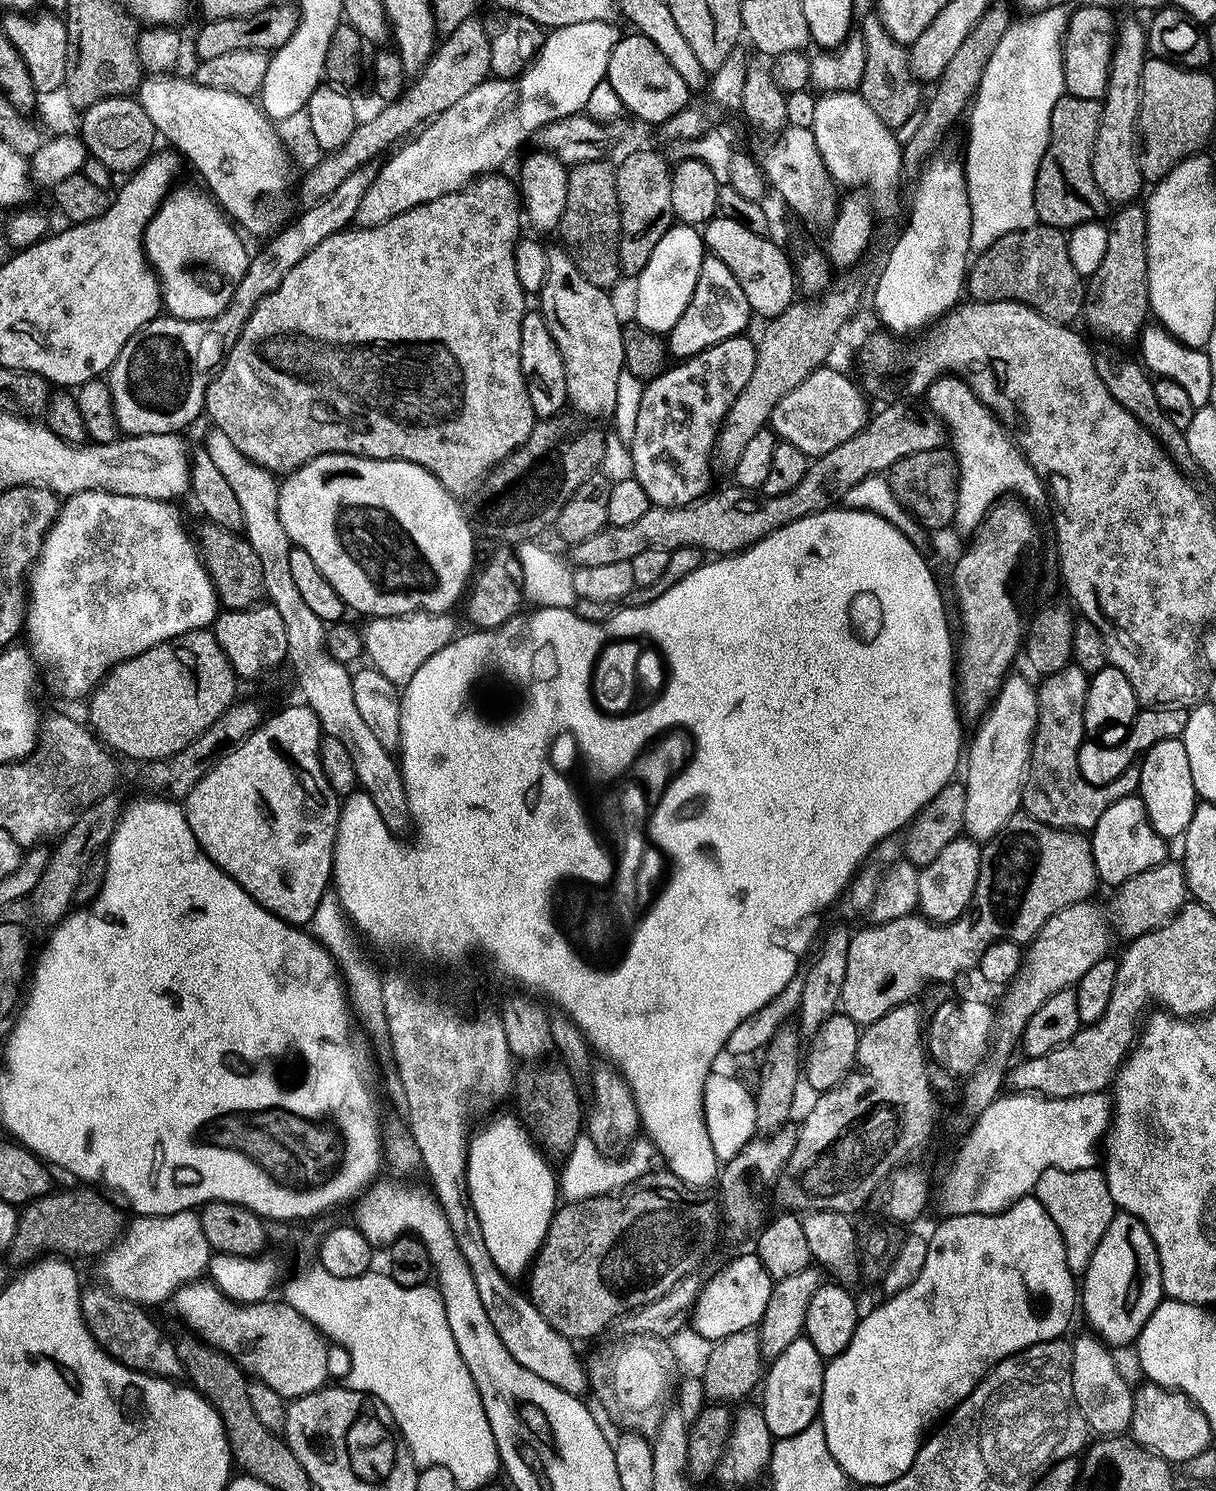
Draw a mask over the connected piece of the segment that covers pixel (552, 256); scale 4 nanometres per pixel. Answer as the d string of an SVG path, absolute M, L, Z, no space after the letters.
M548 252L546 278L538 293L538 311L546 318L546 326L550 326L550 334L554 334L566 366L571 411L592 422L600 422L596 420L615 413L618 374L624 370L622 319L616 313L615 302L608 296L611 295L605 289L584 277L567 252Z

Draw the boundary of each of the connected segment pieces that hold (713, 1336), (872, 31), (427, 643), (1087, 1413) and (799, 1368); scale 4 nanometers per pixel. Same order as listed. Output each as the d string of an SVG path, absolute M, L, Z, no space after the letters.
M754 1254L736 1256L721 1272L716 1272L697 1291L696 1302L690 1313L690 1324L707 1342L725 1340L730 1334L755 1329L764 1317L766 1302L770 1302L772 1276Z
M869 14L864 20L864 25L859 25L858 30L863 34L866 46L866 67L862 69L862 82L858 89L860 97L864 99L866 106L870 106L870 110L874 110L874 114L878 114L878 118L882 118L886 127L893 130L901 130L900 128L904 127L907 129L913 123L917 113L921 111L922 84L910 70L905 45L890 38L879 16L875 14Z
M419 611L369 619L369 624L362 628L362 639L364 652L372 659L369 660L371 667L377 668L382 675L390 678L392 684L407 685L414 678L414 674L418 674L422 662L444 651L444 647L453 643L457 632L456 620L452 616L454 615Z
M1095 1335L1080 1336L1070 1344L1072 1358L1072 1393L1084 1422L1101 1437L1124 1434L1129 1431L1133 1389L1128 1388L1116 1360L1109 1349Z
M806 1338L790 1342L786 1350L775 1353L771 1360L772 1365L769 1368L767 1365L762 1376L762 1407L766 1426L770 1426L773 1437L776 1438L796 1435L818 1420L820 1391L824 1388L825 1361Z

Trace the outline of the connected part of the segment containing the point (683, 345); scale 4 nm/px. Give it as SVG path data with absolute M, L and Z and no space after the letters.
M705 255L698 270L698 282L694 282L694 294L690 294L690 302L686 310L682 310L682 318L678 318L676 325L666 333L669 357L696 356L718 342L726 342L726 338L743 336L749 331L748 323L751 320L754 320L752 307L750 302L746 302L746 293L743 292L738 278L734 278L730 266L726 266L722 258Z

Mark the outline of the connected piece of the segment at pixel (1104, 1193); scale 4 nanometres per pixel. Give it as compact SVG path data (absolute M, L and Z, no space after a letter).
M1049 1168L1040 1175L1036 1181L1034 1194L1037 1200L1047 1210L1049 1216L1055 1222L1060 1230L1060 1234L1064 1240L1064 1246L1067 1250L1067 1258L1069 1267L1077 1267L1076 1264L1083 1263L1092 1256L1092 1251L1096 1247L1097 1241L1105 1228L1108 1227L1114 1215L1114 1205L1112 1195L1108 1192L1108 1182L1103 1175L1100 1176L1096 1172L1097 1169L1080 1169L1077 1172L1066 1172L1058 1168Z

